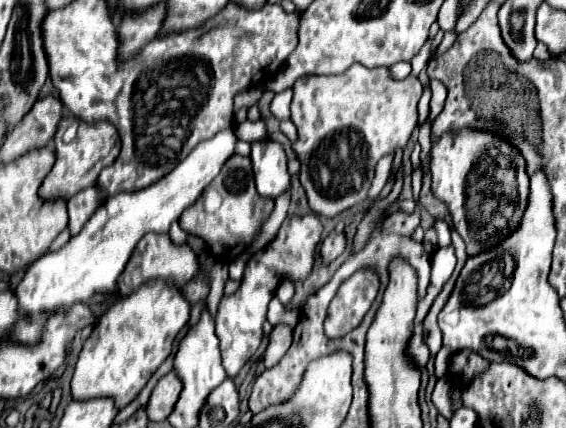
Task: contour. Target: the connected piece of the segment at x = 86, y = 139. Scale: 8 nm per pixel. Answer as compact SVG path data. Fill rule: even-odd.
M73 115L63 117L59 131L55 135L55 153L57 153L57 161L53 165L53 169L47 173L47 177L43 179L43 185L39 189L39 195L43 199L51 199L55 195L63 195L65 199L69 199L71 195L79 193L81 189L93 187L101 169L109 167L121 149L121 141L117 135L117 129L113 123L109 121L97 121L97 123L85 123L79 121L79 129L77 129L77 137L71 143L63 143L63 133L65 129L75 121Z

